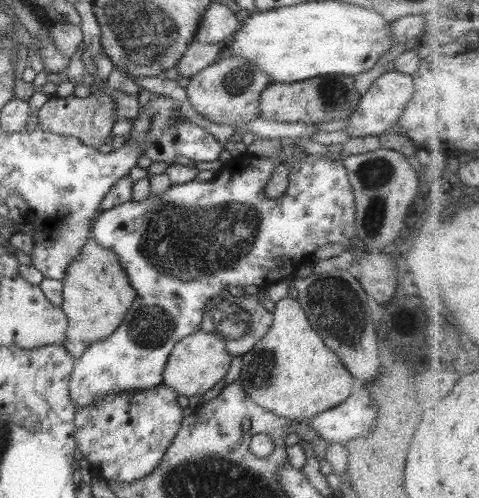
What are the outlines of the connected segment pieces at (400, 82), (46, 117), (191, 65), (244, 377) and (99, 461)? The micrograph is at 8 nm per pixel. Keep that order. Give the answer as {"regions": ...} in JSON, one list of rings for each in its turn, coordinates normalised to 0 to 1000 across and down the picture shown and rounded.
{"regions":[[[[808,143],[791,153],[768,183],[749,201],[739,229],[722,247],[714,265],[731,277],[791,275],[795,269],[827,261],[827,253],[846,223],[848,211],[860,201],[866,183],[866,165],[860,151],[823,143]]],[[[182,143],[173,153],[175,169],[186,173],[188,189],[180,197],[161,195],[159,189],[136,197],[109,193],[92,213],[84,215],[79,255],[117,269],[165,277],[175,289],[205,301],[213,289],[223,289],[234,253],[246,239],[238,221],[238,203],[225,183],[209,183],[205,167]]],[[[401,82],[376,124],[367,129],[372,153],[401,155],[418,141],[447,129],[455,118],[470,88],[461,86],[418,86]]],[[[614,598],[574,610],[568,655],[505,719],[501,767],[532,811],[601,843],[637,849],[651,835],[714,811],[743,769],[716,729],[656,663]]],[[[342,771],[309,783],[263,783],[221,791],[192,815],[161,817],[154,855],[159,896],[188,928],[198,956],[246,968],[273,968],[313,952],[342,920],[355,890],[380,855],[374,791]]]]}

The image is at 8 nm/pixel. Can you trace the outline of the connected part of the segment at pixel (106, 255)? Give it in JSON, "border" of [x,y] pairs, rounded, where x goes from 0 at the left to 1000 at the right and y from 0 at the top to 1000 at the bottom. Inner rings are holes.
{"border":[[[194,476],[180,482],[136,550],[132,610],[125,616],[142,637],[134,699],[154,723],[163,723],[192,689],[228,677],[257,649],[286,590],[246,514],[234,502],[205,492]]]}

